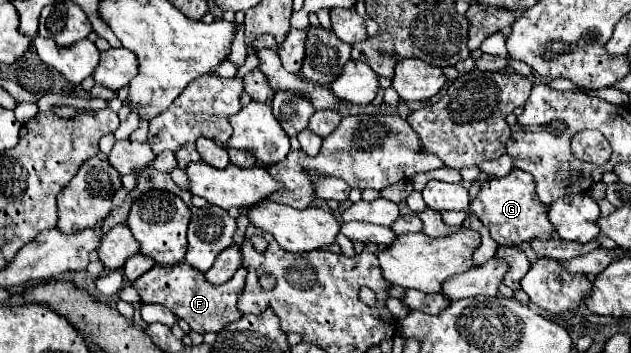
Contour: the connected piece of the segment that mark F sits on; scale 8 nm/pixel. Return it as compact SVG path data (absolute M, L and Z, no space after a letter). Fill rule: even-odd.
M182 261L176 265L154 265L152 271L148 271L148 275L142 275L132 285L138 289L142 303L158 303L168 307L176 317L184 319L194 331L204 335L204 333L218 333L228 323L238 321L242 317L240 311L236 309L236 299L244 289L244 281L246 281L246 269L240 267L234 273L234 277L224 285L212 285L206 283L202 273L198 273L196 269L188 267Z

